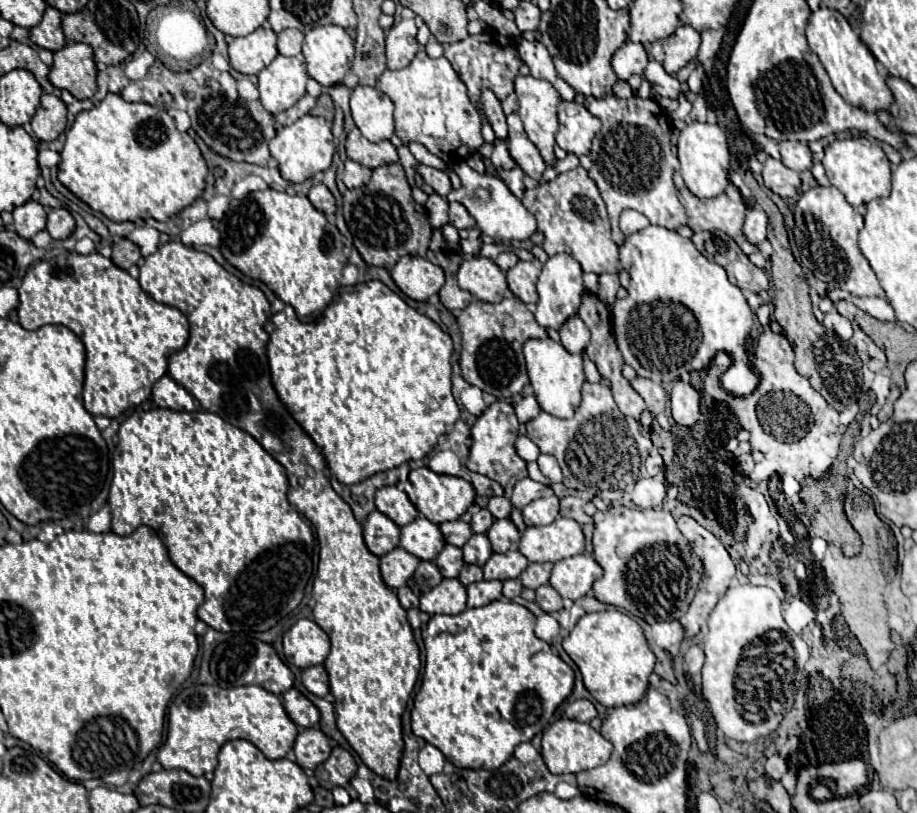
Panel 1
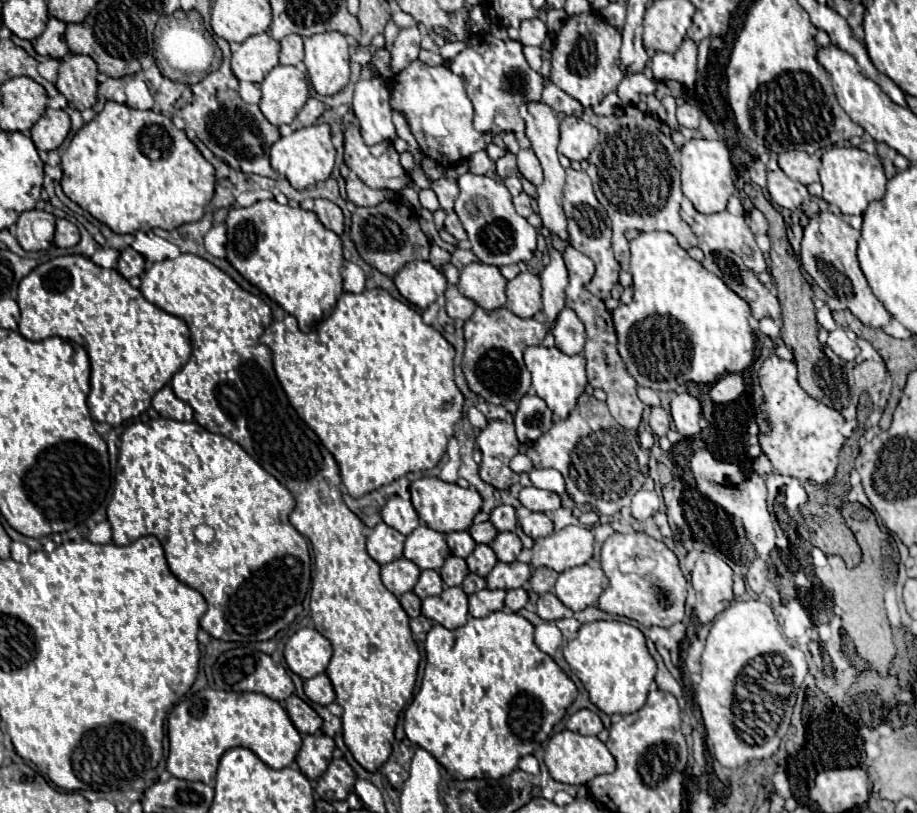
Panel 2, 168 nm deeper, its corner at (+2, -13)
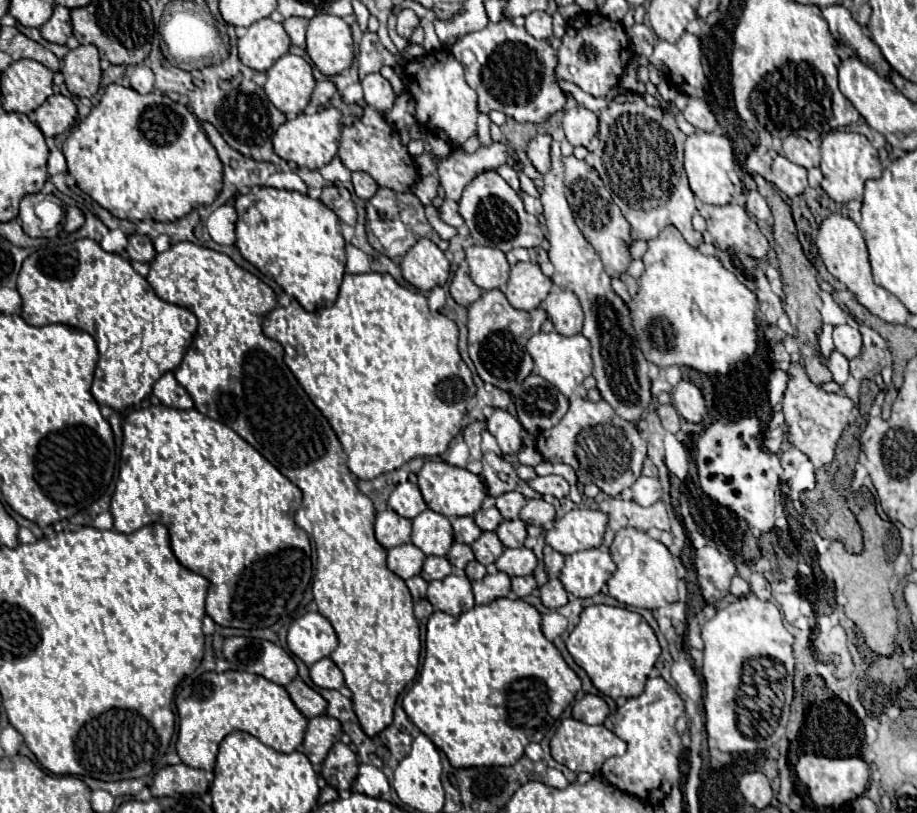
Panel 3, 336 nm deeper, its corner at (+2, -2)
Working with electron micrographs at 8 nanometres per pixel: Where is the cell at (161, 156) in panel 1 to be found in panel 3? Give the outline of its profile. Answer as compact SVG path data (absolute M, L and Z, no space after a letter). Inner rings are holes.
M109 85L101 101L65 139L63 155L69 173L83 193L95 199L113 217L133 223L143 219L175 221L191 209L211 205L221 191L223 167L205 131L199 127L199 121L183 103L175 103L161 93L139 95L131 87Z

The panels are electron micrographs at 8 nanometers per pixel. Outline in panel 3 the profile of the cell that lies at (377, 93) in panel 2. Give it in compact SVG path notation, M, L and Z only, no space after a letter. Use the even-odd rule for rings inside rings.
M371 73L361 81L361 87L365 91L365 103L373 109L377 109L379 113L387 113L391 111L393 103L395 103L395 95L393 89L389 85L389 81L385 77L381 77L381 73Z

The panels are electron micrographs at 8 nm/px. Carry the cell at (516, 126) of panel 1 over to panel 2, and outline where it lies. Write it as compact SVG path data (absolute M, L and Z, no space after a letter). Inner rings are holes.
M525 132L515 134L515 136L517 136L517 142L519 142L519 146L521 146L521 150L519 150L519 154L517 154L517 168L519 168L519 172L521 172L529 182L533 182L535 186L539 186L539 184L543 182L543 170L541 170L541 164L539 164L539 160L537 160L533 148L531 148L531 142L529 142L529 138L525 136Z

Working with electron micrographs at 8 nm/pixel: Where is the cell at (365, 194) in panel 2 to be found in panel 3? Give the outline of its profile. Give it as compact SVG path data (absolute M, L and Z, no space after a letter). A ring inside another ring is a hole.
M355 171L353 173L353 187L355 187L355 195L359 199L363 199L363 201L373 197L373 193L379 189L379 185L363 171Z

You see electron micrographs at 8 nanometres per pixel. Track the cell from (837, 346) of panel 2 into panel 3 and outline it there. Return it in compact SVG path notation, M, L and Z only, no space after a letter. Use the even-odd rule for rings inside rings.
M847 323L837 325L833 329L833 343L835 343L835 349L839 353L843 353L847 359L857 357L861 353L861 333L857 329L849 327Z

